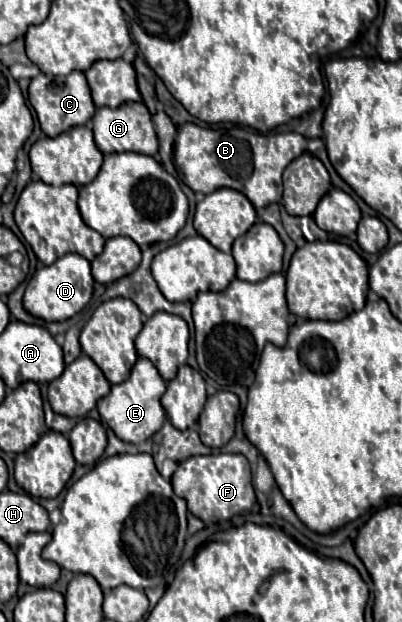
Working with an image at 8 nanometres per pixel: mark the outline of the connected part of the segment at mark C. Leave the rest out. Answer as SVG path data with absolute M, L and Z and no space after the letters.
M71 72L65 78L53 78L53 76L47 76L47 74L35 76L29 84L29 102L37 112L37 120L41 124L41 130L49 138L59 136L73 126L87 124L95 114L95 104L91 100L83 72Z

